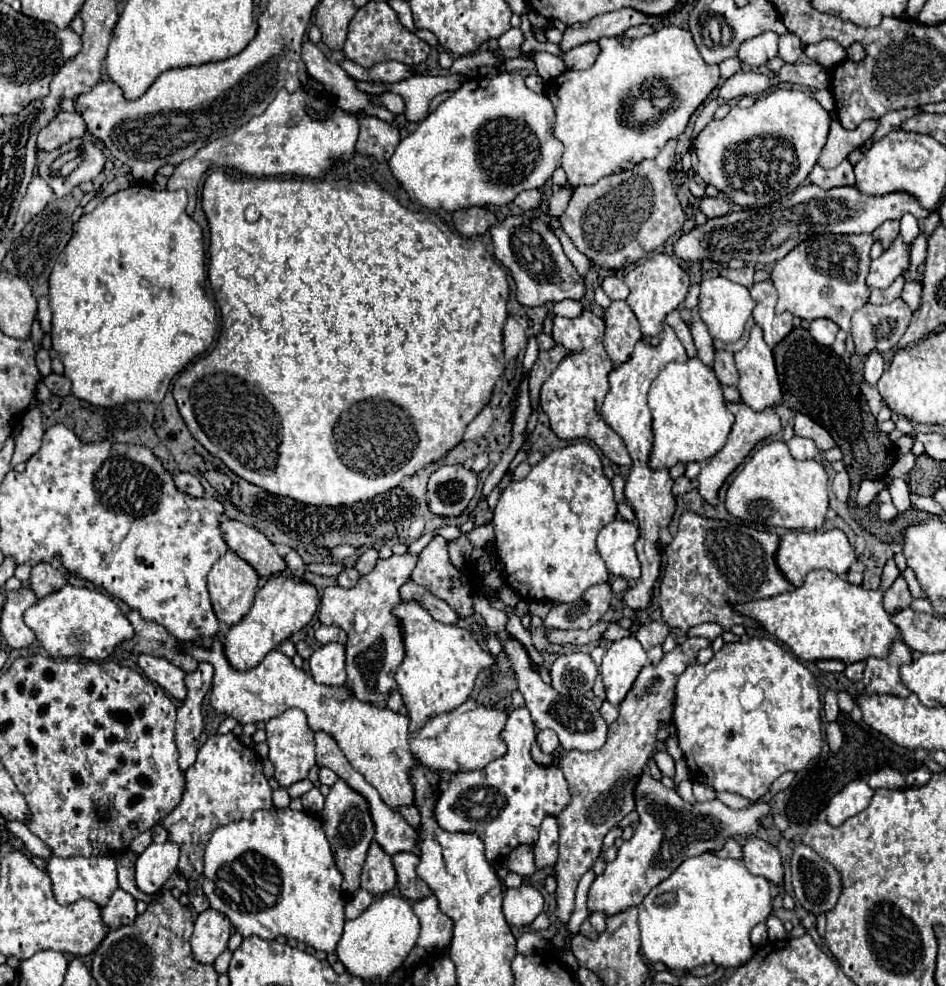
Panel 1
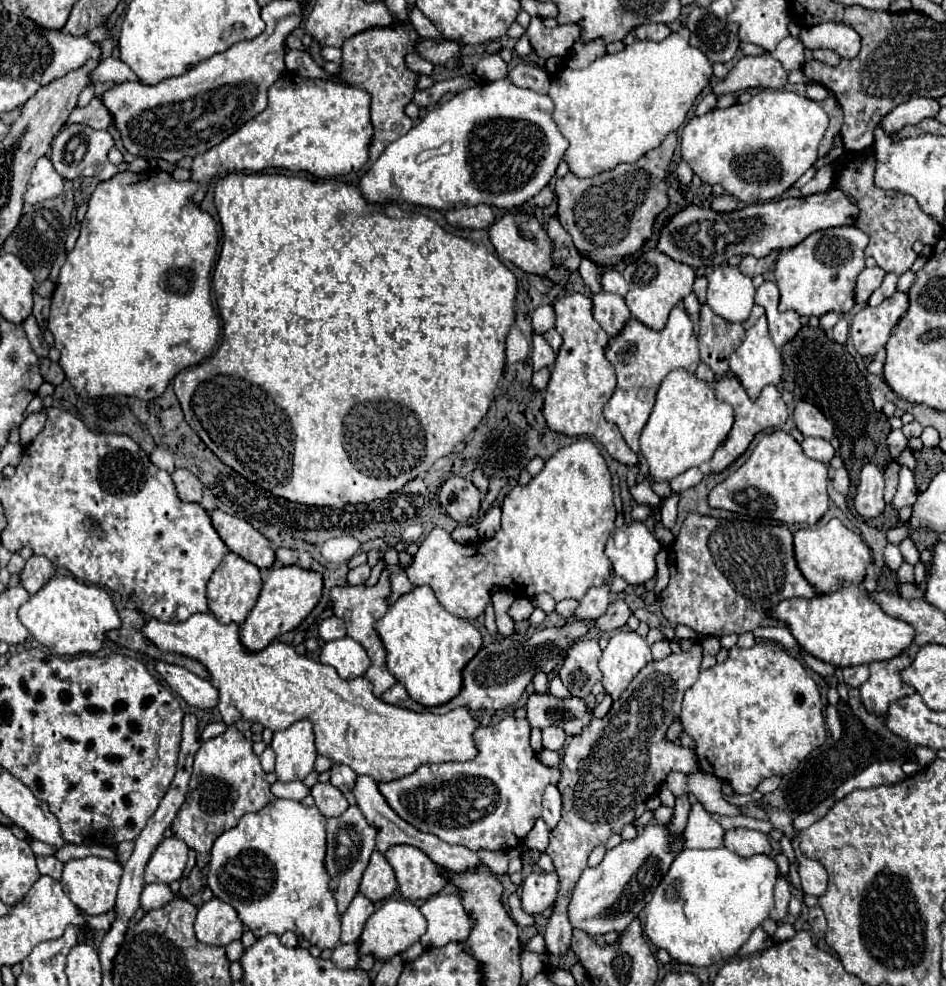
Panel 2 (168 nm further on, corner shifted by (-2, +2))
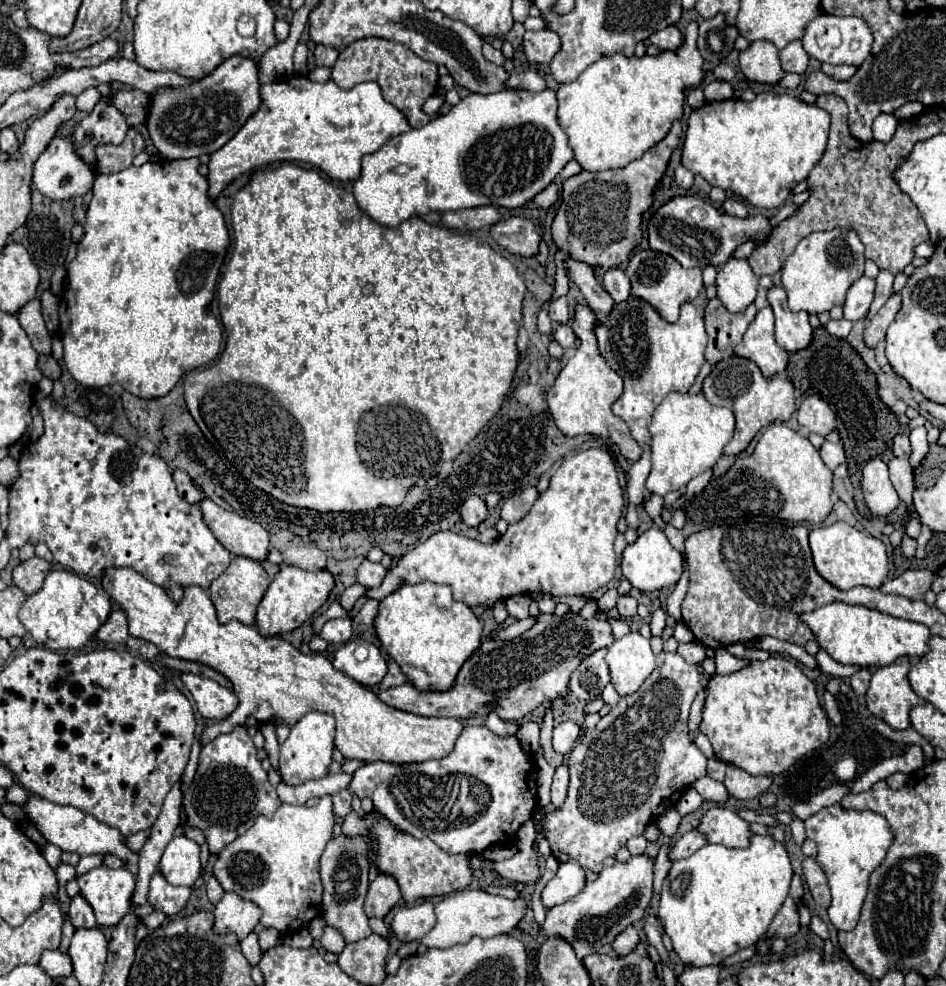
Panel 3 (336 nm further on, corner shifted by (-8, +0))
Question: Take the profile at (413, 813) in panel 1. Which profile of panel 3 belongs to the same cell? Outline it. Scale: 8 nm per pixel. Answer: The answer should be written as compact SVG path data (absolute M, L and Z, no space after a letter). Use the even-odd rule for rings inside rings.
M465 727L455 749L443 759L409 765L365 763L355 771L349 791L369 797L397 829L417 839L429 837L453 855L473 855L493 845L515 843L513 835L537 807L533 761L527 759L517 737L497 737L485 727Z

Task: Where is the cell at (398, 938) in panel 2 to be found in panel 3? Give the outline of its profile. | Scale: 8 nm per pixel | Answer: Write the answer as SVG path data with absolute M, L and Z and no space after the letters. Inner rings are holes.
M423 901L413 907L401 907L393 917L393 933L403 943L421 941L423 935L427 935L433 927L435 927L435 913L431 901Z

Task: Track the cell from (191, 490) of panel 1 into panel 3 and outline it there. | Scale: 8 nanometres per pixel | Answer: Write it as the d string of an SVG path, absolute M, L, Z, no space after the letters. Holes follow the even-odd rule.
M173 471L173 481L177 485L177 493L181 499L185 499L187 503L199 503L205 495L193 485L191 477L185 471Z

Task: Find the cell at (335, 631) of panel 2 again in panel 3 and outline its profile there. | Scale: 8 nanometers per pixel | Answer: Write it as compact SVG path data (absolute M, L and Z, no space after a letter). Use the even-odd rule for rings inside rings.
M329 619L321 633L319 633L327 643L331 645L341 645L347 643L353 637L353 627L351 627L351 619Z

